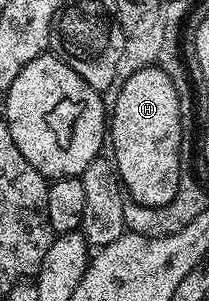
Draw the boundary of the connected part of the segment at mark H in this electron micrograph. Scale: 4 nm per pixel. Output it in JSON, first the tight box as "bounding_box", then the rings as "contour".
{"bounding_box":[107,64,183,206],"contour":[[[152,64],[149,70],[134,69],[134,74],[120,83],[117,99],[111,102],[111,121],[107,126],[107,138],[113,142],[112,161],[121,179],[124,193],[144,206],[162,206],[175,196],[183,177],[181,171],[181,94],[178,83],[171,81],[166,72]]]}

